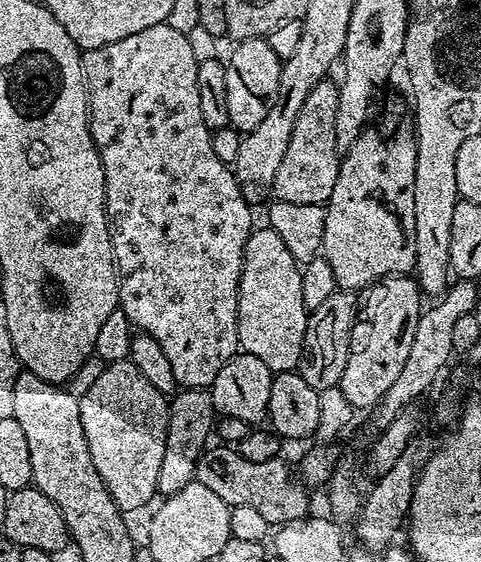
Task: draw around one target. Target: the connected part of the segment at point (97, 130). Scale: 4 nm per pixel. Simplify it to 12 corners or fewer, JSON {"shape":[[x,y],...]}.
{"shape":[[172,22],[81,56],[119,307],[182,388],[255,229]]}

